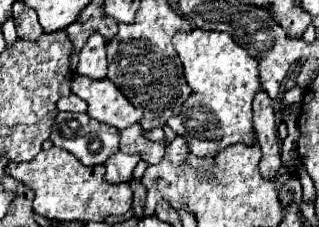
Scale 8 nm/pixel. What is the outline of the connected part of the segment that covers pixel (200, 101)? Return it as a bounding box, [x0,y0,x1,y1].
[168,31,262,145]

